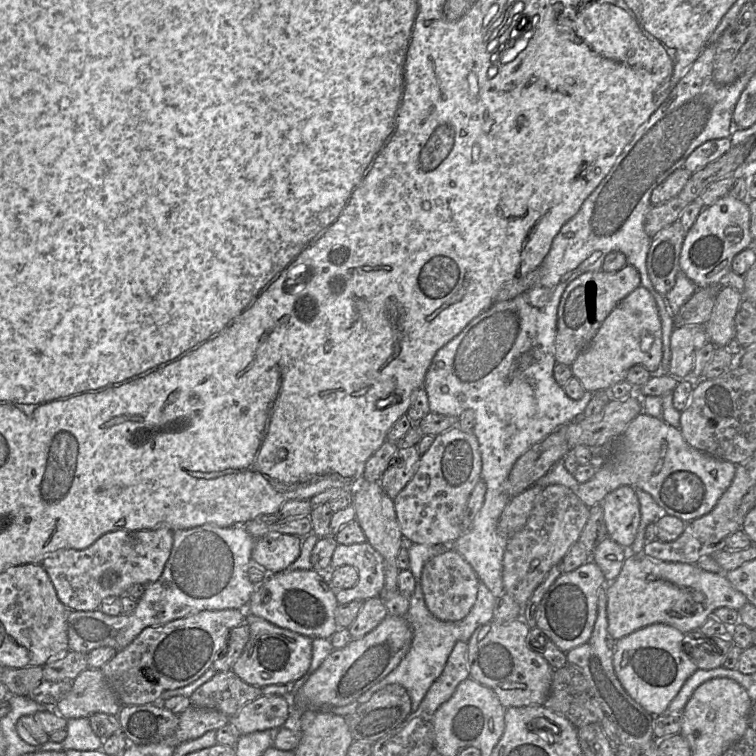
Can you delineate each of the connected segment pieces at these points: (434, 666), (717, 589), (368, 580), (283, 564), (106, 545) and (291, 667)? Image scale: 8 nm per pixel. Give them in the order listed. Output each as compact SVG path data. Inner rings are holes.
M479 581L476 601L467 616L459 621L441 621L428 610L421 583L415 583L415 589L409 598L409 610L405 616L413 632L411 646L395 669L356 699L358 705L367 702L381 688L389 684L399 684L407 690L410 696L412 712L417 710L432 683L442 673L456 642L468 642L478 627L493 620L495 599L485 584Z
M628 551L618 577L606 584L608 631L615 640L655 623L675 627L682 633L698 630L714 611L721 607L738 611L747 598L736 590L723 573L712 573L701 569L696 564L665 562L654 560L643 553L634 554Z
M367 541L351 545L338 544L330 566L333 570L343 565L355 567L359 580L353 588L335 591L339 604L381 597L385 586L383 558Z
M282 533L258 538L252 550L252 563L274 573L287 570L300 555L302 539Z
M158 528L151 530L116 530L108 532L98 538L94 543L84 549L61 549L53 552L49 552L41 561L41 566L44 568L48 574L55 590L58 599L70 610L81 610L81 611L91 611L99 609L101 603L108 599L109 597L121 597L123 596L127 589L134 584L147 585L148 583L155 582L161 576L165 564L170 556L172 546L173 546L173 532L168 528Z
M246 613L249 640L231 670L247 684L263 688L273 684L291 684L308 670L312 659L312 639L280 628L262 617Z

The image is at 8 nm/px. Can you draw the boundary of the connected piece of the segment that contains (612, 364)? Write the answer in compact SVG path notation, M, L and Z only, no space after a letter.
M640 285L610 312L590 344L578 355L570 367L573 376L580 381L585 391L591 393L599 390L609 391L613 385L626 380L628 370L633 365L640 364L650 373L662 372L660 369L662 354L662 327L658 307L650 291Z

